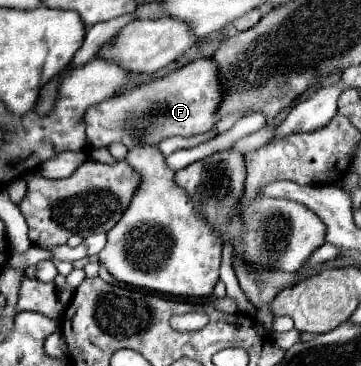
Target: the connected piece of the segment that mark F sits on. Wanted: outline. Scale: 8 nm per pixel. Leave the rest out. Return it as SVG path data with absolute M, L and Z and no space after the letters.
M212 58L196 60L160 80L124 90L122 94L92 106L84 116L88 146L100 148L112 142L122 142L128 150L132 150L140 144L158 146L170 136L202 134L218 124L222 96L224 90L218 76L218 64Z

